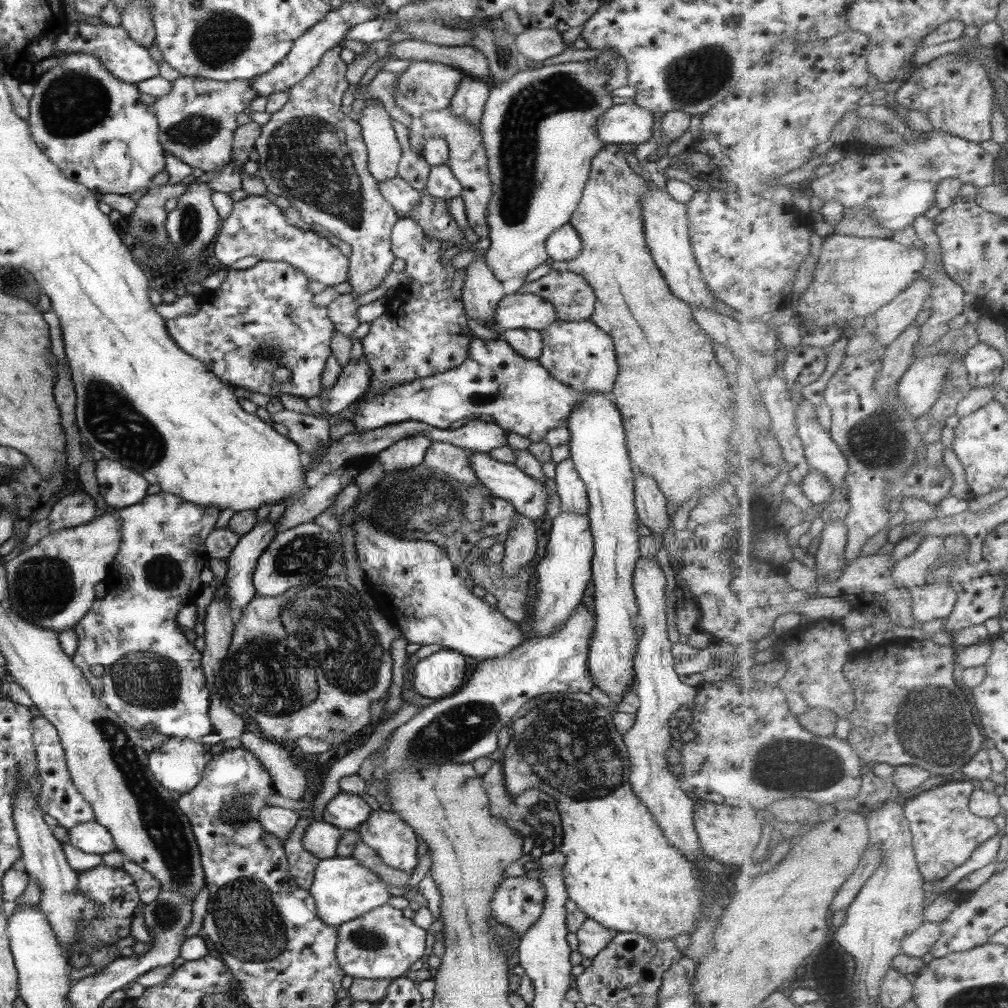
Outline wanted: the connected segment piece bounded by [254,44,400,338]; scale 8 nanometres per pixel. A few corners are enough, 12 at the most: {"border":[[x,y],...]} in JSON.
{"border":[[340,44],[261,126],[256,175],[306,224],[352,247],[327,313],[348,338],[355,298],[396,260],[400,217],[341,110]]}

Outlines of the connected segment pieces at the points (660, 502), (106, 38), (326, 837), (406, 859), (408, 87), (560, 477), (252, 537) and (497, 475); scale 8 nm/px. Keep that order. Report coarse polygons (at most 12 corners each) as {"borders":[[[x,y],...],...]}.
{"borders":[[[633,463],[637,517],[663,536],[671,520],[652,476]],[[71,22],[65,54],[96,55],[128,84],[159,74],[148,47],[120,24]],[[313,820],[303,847],[319,859],[336,857],[340,830]],[[394,811],[356,831],[388,866],[413,874],[418,837]],[[412,61],[396,74],[394,102],[411,115],[410,148],[422,156],[422,116],[450,105],[464,74]],[[570,457],[555,463],[561,512],[587,514],[587,486]],[[287,504],[255,524],[226,560],[230,610],[254,599],[253,573]],[[472,452],[469,465],[493,496],[534,520],[548,493],[515,464]]]}

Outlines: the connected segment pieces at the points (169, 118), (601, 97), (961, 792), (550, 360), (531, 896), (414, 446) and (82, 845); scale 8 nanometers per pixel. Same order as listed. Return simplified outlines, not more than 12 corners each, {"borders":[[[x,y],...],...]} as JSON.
{"borders":[[[246,80],[172,82],[148,105],[168,154],[204,172],[229,164]],[[594,59],[490,85],[485,261],[549,258],[605,146]],[[950,780],[906,802],[921,871],[937,883],[1003,833]],[[591,321],[540,331],[538,363],[563,385],[612,392],[613,338]],[[507,877],[493,918],[524,934],[545,910],[536,879]],[[420,433],[403,438],[377,456],[386,473],[423,462],[432,444]],[[96,821],[66,830],[67,842],[88,854],[117,850]]]}

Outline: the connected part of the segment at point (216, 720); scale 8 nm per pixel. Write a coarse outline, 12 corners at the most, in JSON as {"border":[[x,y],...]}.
{"border":[[218,694],[210,696],[212,732],[204,745],[238,738],[245,731],[237,715]]}

